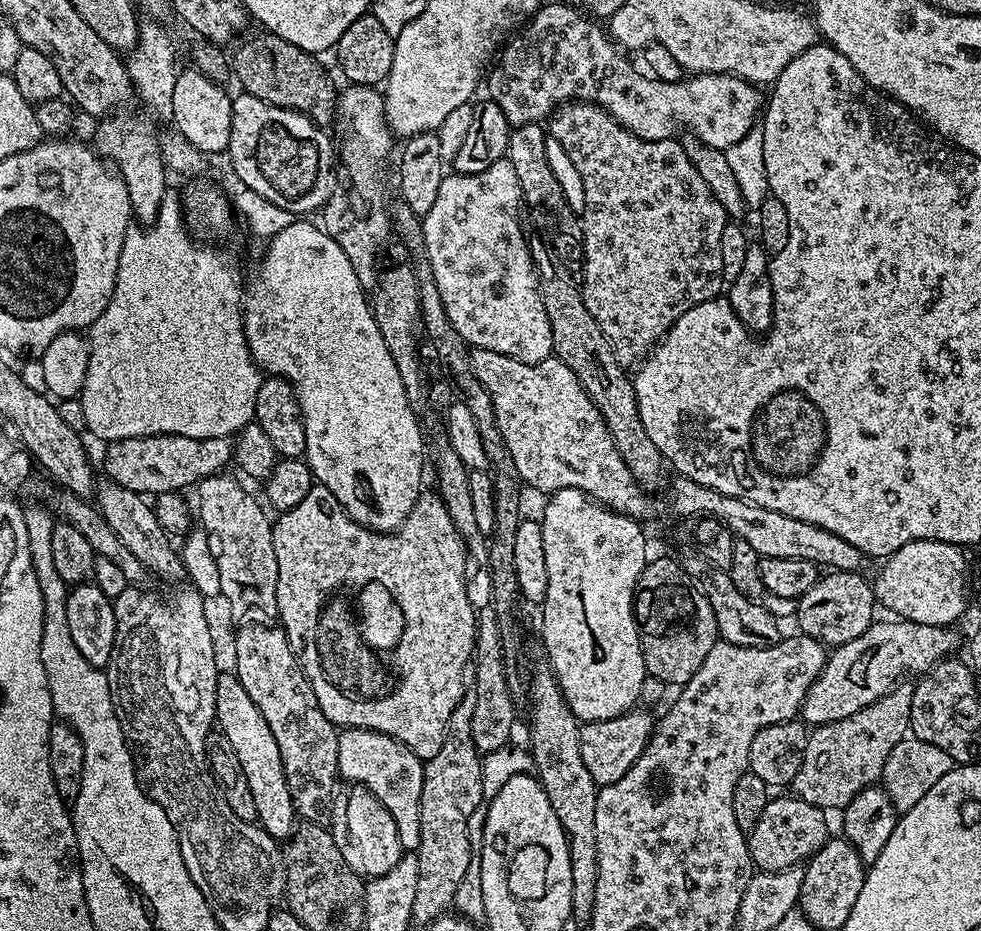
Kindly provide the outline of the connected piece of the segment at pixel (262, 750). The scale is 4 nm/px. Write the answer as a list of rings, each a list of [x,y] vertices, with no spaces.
[[[234,674],[217,675],[216,678],[216,722],[219,735],[224,737],[228,749],[234,754],[240,772],[250,785],[254,797],[256,820],[277,842],[287,841],[298,827],[296,807],[290,798],[290,786],[286,786],[286,772],[282,770],[282,754],[266,718],[254,706],[250,694],[242,690],[242,682]]]

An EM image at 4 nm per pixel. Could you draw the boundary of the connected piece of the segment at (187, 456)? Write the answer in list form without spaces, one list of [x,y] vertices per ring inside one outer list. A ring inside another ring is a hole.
[[[158,434],[142,438],[113,440],[104,452],[104,472],[111,483],[131,492],[138,492],[145,498],[155,498],[163,492],[183,493],[187,484],[199,485],[201,480],[223,473],[233,463],[234,440],[232,436],[211,436],[210,438],[186,438],[174,434]]]

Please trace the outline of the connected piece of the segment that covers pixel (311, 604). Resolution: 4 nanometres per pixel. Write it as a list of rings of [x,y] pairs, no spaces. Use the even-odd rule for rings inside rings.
[[[313,483],[312,489],[302,498],[302,502],[298,502],[298,506],[275,517],[272,537],[274,555],[278,558],[278,586],[274,601],[276,612],[280,615],[278,624],[288,636],[296,660],[314,690],[314,698],[318,698],[322,714],[340,728],[365,728],[392,736],[398,743],[406,745],[419,760],[427,762],[430,758],[434,758],[434,754],[442,750],[450,714],[454,714],[454,706],[458,706],[466,691],[466,677],[470,672],[472,652],[476,649],[477,614],[477,609],[472,607],[467,594],[470,565],[468,552],[464,549],[464,539],[461,538],[454,522],[450,520],[450,514],[440,501],[439,495],[420,495],[408,517],[400,523],[396,531],[376,532],[372,528],[363,528],[358,522],[354,522],[344,513],[344,507],[338,502],[338,498],[334,498],[330,490],[326,490],[326,486]]]

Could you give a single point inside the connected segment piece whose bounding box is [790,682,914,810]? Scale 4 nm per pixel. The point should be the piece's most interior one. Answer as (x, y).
(842, 758)

